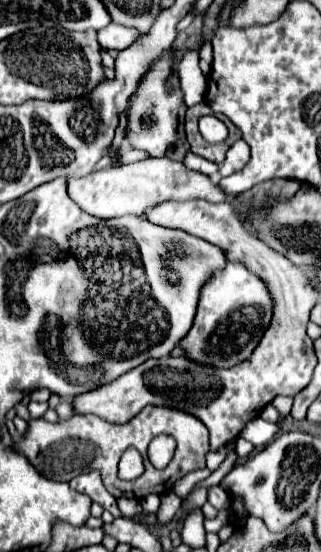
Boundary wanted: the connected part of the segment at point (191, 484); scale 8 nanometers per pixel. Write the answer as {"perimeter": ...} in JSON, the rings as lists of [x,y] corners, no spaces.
{"perimeter":[[[204,468],[204,470],[194,470],[194,472],[190,472],[190,474],[186,474],[186,476],[178,480],[174,484],[172,491],[178,497],[184,499],[192,492],[197,483],[206,480],[210,474],[212,474],[212,472],[210,472],[208,468]]]}

